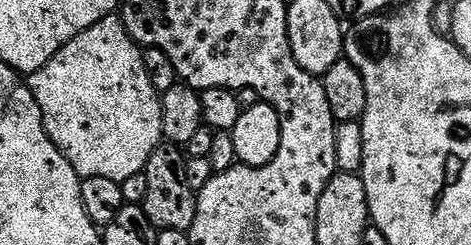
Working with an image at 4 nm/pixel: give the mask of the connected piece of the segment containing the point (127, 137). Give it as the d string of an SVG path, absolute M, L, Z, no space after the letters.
M119 18L99 19L90 29L78 33L42 69L27 76L26 85L42 109L42 121L50 141L70 161L77 175L87 177L97 175L123 184L124 179L132 179L143 172L148 159L161 146L164 134L164 112L158 92L144 70L142 51L124 29Z

